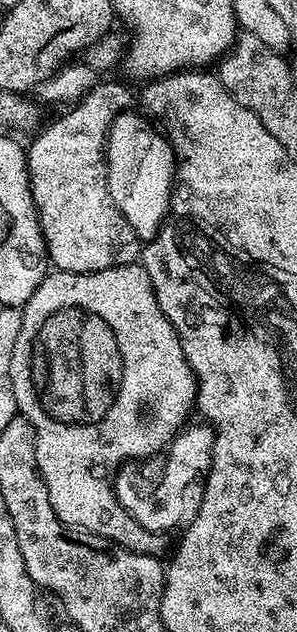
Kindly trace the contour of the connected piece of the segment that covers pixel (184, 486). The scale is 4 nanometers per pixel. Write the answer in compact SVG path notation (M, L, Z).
M201 423L202 425L187 424L181 432L174 437L166 449L166 461L162 469L162 473L152 491L147 483L139 479L139 477L129 469L121 470L114 481L115 493L118 502L121 503L122 509L125 510L130 517L136 519L138 523L146 530L153 533L170 533L171 530L178 527L181 528L190 523L191 519L199 511L200 503L203 501L203 487L206 485L207 475L210 473L211 460L214 457L215 449L215 433L212 425Z

